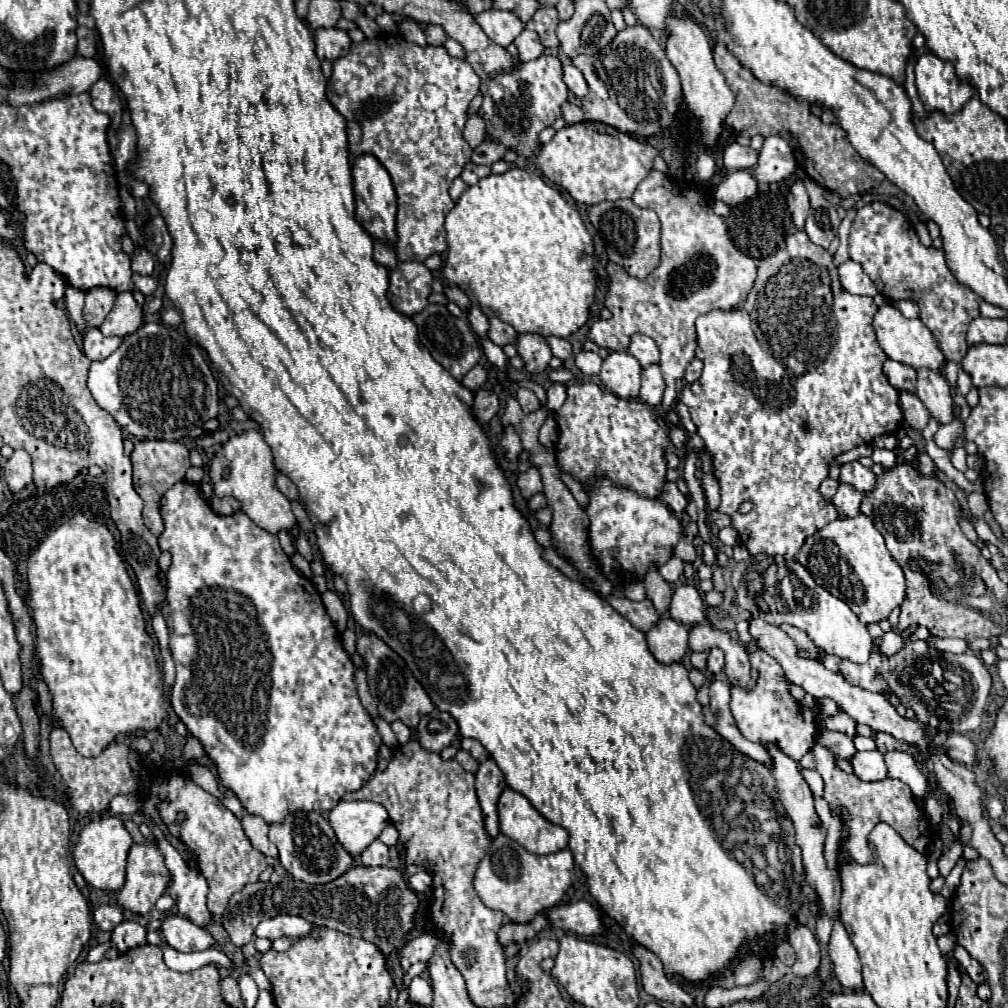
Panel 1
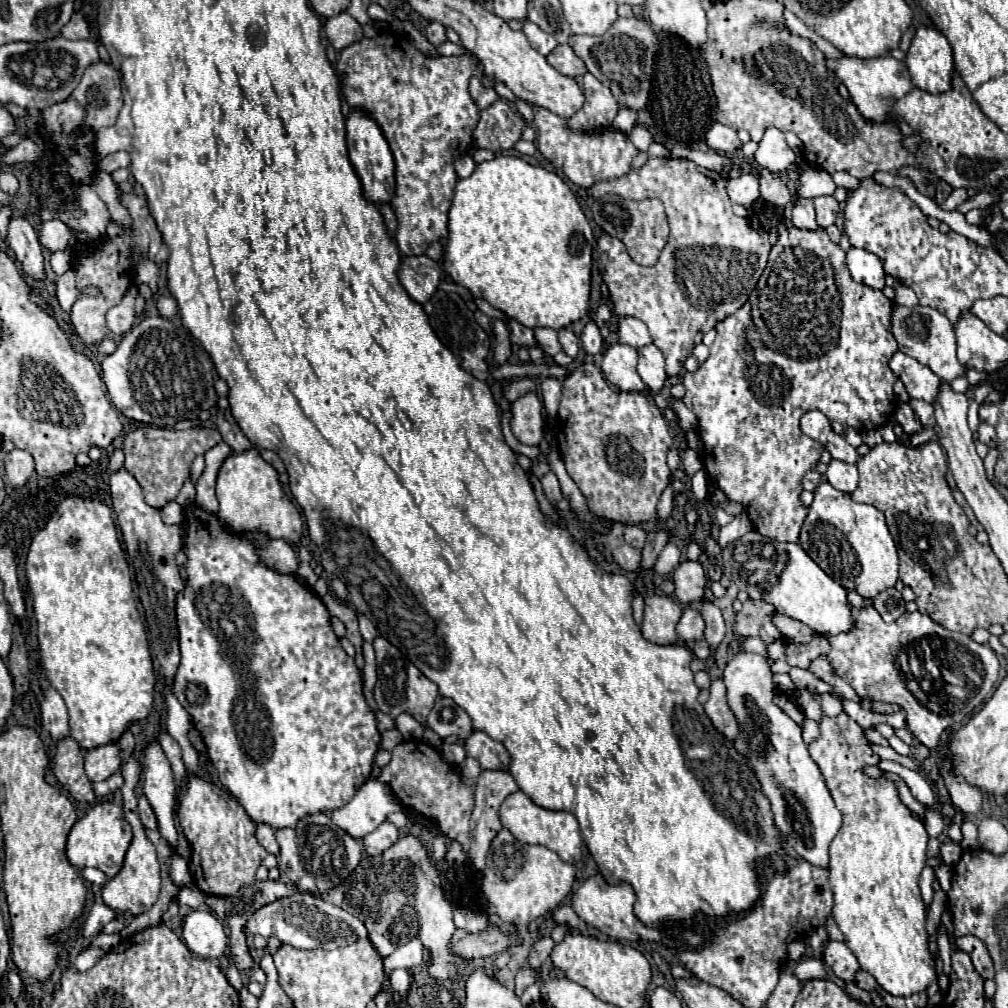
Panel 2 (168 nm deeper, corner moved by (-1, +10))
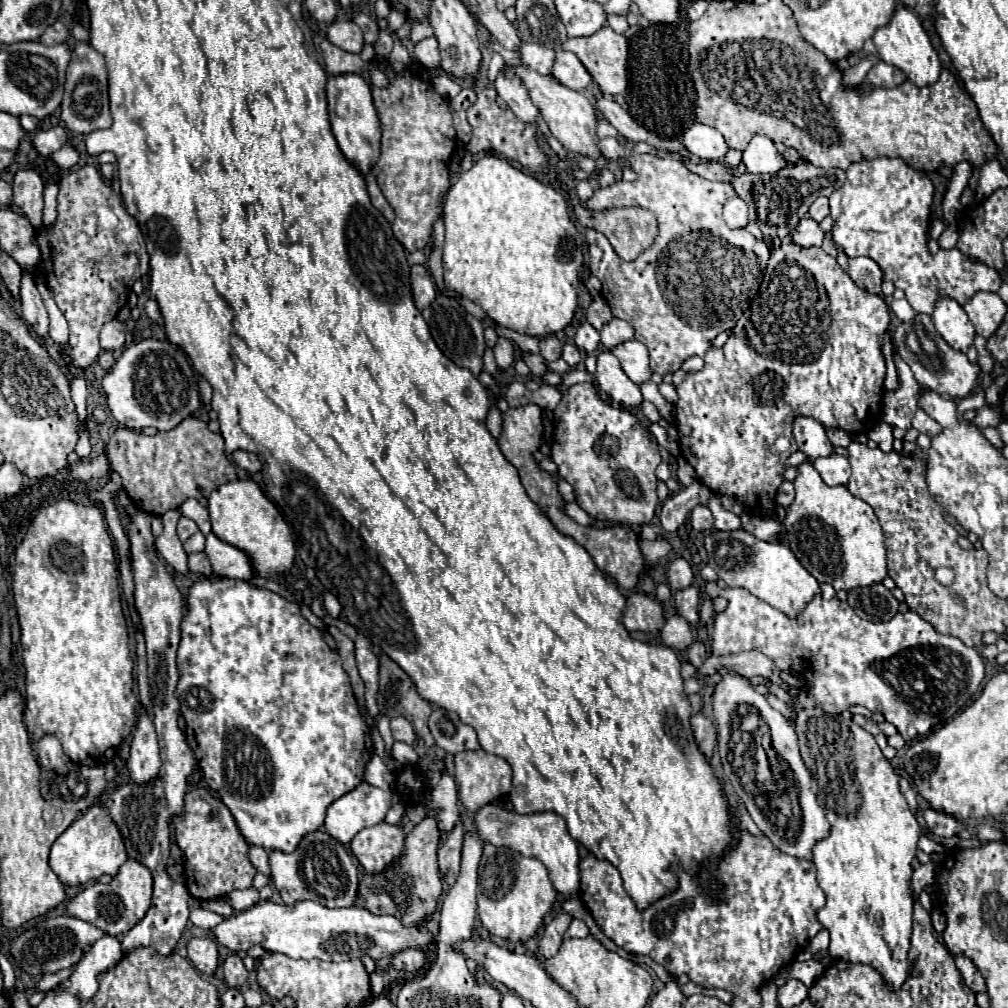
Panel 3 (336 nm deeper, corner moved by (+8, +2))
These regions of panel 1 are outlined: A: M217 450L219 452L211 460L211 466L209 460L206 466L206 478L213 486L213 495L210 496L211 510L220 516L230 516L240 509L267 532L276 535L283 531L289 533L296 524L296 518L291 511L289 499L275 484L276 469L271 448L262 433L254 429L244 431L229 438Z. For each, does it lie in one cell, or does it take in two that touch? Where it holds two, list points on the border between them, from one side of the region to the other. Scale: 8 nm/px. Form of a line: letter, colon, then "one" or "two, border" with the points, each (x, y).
A: two, border (213, 495), (234, 497), (239, 502), (240, 508)

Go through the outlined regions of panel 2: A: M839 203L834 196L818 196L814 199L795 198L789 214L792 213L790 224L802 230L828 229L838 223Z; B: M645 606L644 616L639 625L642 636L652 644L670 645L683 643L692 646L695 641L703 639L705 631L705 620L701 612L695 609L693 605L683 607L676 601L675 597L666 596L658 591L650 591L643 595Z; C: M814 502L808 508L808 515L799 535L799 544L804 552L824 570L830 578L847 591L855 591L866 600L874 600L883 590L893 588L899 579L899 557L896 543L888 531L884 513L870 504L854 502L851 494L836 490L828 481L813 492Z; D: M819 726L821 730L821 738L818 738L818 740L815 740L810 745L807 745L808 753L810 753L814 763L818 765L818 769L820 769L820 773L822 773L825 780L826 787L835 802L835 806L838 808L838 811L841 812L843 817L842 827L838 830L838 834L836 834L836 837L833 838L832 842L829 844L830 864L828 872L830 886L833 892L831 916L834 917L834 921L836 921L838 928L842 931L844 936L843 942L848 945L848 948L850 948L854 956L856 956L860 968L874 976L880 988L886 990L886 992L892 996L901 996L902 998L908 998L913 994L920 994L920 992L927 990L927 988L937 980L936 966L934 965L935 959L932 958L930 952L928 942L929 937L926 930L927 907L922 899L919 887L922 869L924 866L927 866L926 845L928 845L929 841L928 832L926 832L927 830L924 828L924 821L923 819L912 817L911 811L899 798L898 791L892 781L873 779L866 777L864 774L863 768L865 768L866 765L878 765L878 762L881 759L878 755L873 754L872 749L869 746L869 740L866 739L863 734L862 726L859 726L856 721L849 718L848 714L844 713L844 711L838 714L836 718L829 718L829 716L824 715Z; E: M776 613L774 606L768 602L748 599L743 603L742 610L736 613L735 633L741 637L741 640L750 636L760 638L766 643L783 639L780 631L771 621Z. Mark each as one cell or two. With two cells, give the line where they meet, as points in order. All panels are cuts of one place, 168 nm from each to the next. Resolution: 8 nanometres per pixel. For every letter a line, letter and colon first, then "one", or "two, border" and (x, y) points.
A: two, border (813, 199), (814, 219), (819, 228)
B: two, border (684, 608), (675, 625), (675, 632), (680, 641)
C: one
D: one
E: one

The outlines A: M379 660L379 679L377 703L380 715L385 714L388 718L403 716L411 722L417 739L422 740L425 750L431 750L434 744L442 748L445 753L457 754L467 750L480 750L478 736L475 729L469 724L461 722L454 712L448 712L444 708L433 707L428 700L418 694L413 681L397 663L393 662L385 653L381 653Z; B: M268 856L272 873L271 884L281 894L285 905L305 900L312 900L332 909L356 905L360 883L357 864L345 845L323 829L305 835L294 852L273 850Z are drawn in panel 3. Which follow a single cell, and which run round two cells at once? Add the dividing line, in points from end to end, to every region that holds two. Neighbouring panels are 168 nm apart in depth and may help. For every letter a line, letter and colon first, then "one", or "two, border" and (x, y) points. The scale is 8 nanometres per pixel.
A: two, border (433, 707), (427, 724), (430, 734), (436, 743)
B: one

